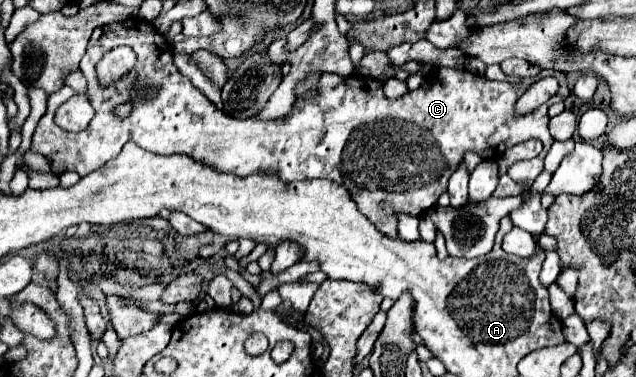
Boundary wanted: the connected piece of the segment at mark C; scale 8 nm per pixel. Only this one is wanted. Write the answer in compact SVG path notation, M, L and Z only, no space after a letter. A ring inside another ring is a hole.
M137 16L97 28L89 40L81 70L89 82L87 96L95 108L95 118L81 132L59 128L53 120L55 110L73 94L73 90L61 88L49 96L47 112L39 120L31 142L31 150L47 158L57 176L69 170L87 176L111 158L117 158L127 142L135 142L147 152L167 156L187 154L198 162L237 176L279 170L281 180L329 178L345 184L361 212L379 232L391 238L399 238L397 222L395 216L379 206L379 202L391 202L391 208L399 214L423 216L423 212L433 208L447 190L449 176L469 150L479 152L483 158L497 158L507 146L511 148L529 138L539 138L543 142L543 152L533 160L519 161L509 168L509 176L529 192L535 178L541 174L543 158L553 144L547 128L547 108L569 96L565 74L554 70L543 70L535 78L523 78L521 84L515 86L509 82L493 82L467 70L439 68L439 78L433 78L427 90L419 88L399 100L387 100L383 88L373 78L357 74L347 78L323 74L319 78L317 96L299 98L295 112L289 118L273 122L257 118L239 120L217 110L189 78L179 74L173 64L169 42L149 22L143 22ZM121 44L133 48L137 66L121 76L121 80L101 86L97 82L95 64L105 52ZM544 76L559 80L557 94L531 114L517 116L517 98L527 86ZM125 102L133 104L131 114L127 118L115 116L115 106Z

